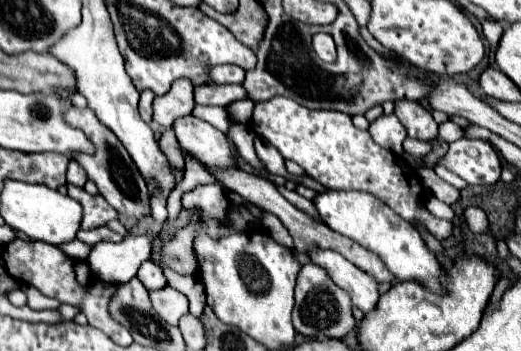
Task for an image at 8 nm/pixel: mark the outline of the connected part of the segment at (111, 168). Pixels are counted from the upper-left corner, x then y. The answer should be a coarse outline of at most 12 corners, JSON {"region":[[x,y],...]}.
{"region":[[93,109],[65,121],[95,145],[71,157],[105,201],[135,219],[149,215],[147,185],[117,135]]}

